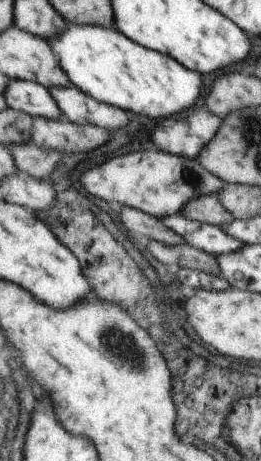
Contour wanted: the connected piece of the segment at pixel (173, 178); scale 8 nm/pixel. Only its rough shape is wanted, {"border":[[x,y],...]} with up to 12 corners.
{"border":[[150,149],[94,166],[99,198],[160,219],[226,182],[197,158]]}

